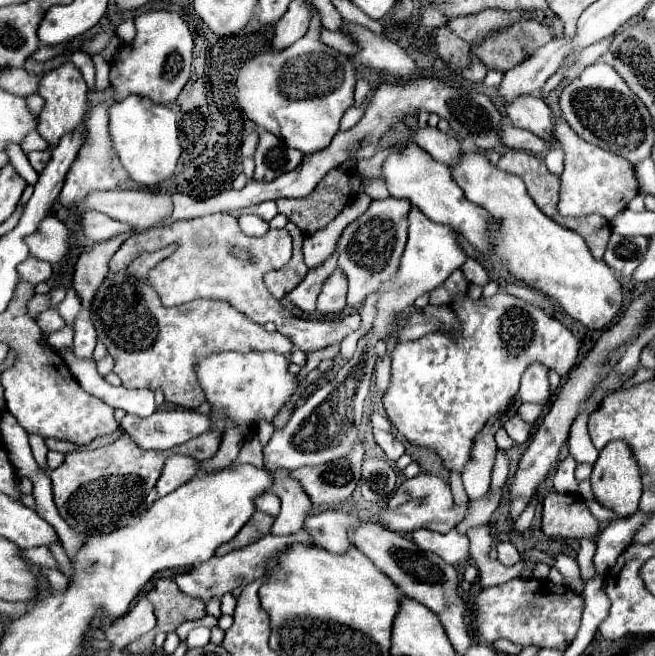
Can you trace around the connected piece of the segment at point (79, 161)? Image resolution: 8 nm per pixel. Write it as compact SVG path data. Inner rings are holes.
M96 104L92 106L90 118L88 118L88 138L84 146L80 148L70 172L66 174L64 180L64 190L60 192L60 200L64 206L74 206L80 204L92 190L114 190L118 186L118 180L112 174L116 154L110 144L110 134L108 134L108 114L106 114L106 104Z

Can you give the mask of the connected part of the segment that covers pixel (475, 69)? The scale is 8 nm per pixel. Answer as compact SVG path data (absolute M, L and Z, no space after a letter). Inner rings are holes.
M472 56L472 64L468 66L468 70L462 70L462 76L470 82L482 82L486 76L486 66L476 56Z

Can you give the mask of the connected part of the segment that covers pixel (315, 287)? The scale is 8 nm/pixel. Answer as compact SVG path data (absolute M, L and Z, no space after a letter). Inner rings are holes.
M336 252L332 254L332 258L328 258L328 262L324 262L324 266L316 268L316 270L308 270L306 278L288 294L288 298L304 312L314 312L316 310L316 298L324 286L324 282L328 280L328 274L332 274L332 270L336 268Z

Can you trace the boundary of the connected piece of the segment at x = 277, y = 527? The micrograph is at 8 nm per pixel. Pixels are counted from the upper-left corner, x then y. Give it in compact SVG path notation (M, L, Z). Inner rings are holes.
M288 470L272 472L272 490L282 500L282 510L270 530L270 534L287 536L302 530L302 522L312 506L308 494L300 482L294 482Z

